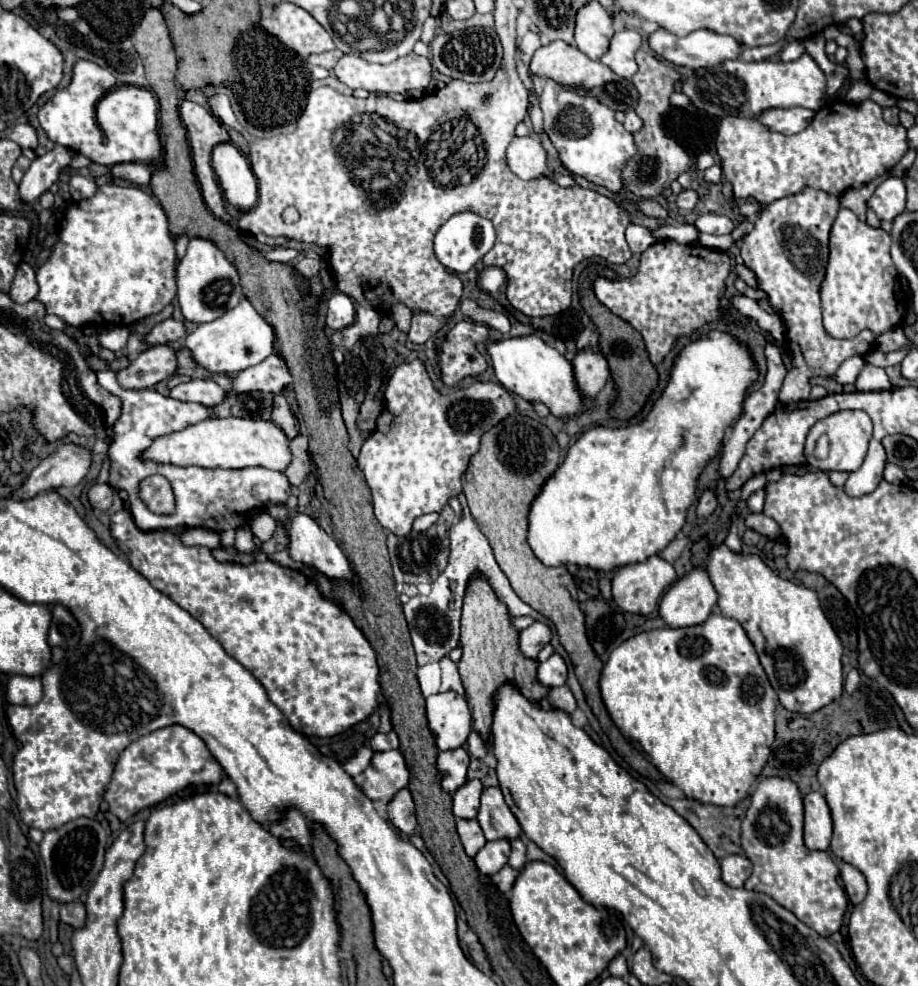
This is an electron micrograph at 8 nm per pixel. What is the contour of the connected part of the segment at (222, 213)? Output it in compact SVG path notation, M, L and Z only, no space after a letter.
M184 99L184 101L180 103L180 119L182 119L182 123L184 123L186 131L188 131L188 143L190 143L190 151L192 151L194 173L196 173L196 179L198 179L198 183L200 183L202 197L204 197L206 205L210 207L210 211L212 211L218 219L222 219L222 221L232 221L232 217L230 217L228 211L226 211L226 201L224 201L222 189L220 189L220 185L218 185L218 179L216 179L216 175L211 166L212 149L214 149L214 145L216 145L216 137L224 137L222 141L228 141L226 129L222 127L222 123L220 123L220 127L218 127L218 119L216 119L206 107L202 107L202 105L194 103L194 101L188 101L188 99Z

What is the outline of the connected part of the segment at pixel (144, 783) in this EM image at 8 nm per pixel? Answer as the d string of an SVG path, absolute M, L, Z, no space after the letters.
M170 725L148 733L144 737L144 747L134 741L120 753L104 799L108 801L110 811L120 821L126 821L136 811L164 801L188 785L210 785L218 783L222 777L224 771L208 751L206 743L190 729L182 725Z

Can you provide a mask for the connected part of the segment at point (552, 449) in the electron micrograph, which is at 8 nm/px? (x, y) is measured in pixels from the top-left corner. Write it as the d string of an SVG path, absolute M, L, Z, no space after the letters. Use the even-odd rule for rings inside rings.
M514 413L504 419L504 425L498 423L490 431L482 435L480 449L470 457L468 469L462 475L464 483L464 495L468 499L468 507L480 527L480 531L488 537L490 547L494 551L494 557L500 565L500 569L510 579L516 595L528 603L532 609L540 611L544 617L548 617L560 635L560 643L568 651L576 677L586 693L586 701L592 707L592 713L600 721L604 733L610 737L614 749L618 755L640 775L648 779L660 779L662 775L656 771L656 767L620 733L620 729L610 719L602 697L600 697L600 673L602 673L602 661L594 655L586 629L584 629L584 613L578 607L576 599L576 585L572 575L566 571L566 567L546 567L542 565L532 549L526 543L526 527L528 527L528 509L536 493L540 491L542 483L556 471L560 463L560 447L556 443L556 437L552 431L526 415Z

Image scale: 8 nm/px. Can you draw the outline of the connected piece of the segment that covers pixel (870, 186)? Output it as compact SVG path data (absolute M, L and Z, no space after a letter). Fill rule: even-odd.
M888 171L887 174L875 178L860 188L851 188L846 193L842 193L840 195L840 205L846 207L846 209L850 209L850 211L854 211L858 215L858 219L862 223L866 223L867 202L876 190L876 187L889 176L890 172Z

